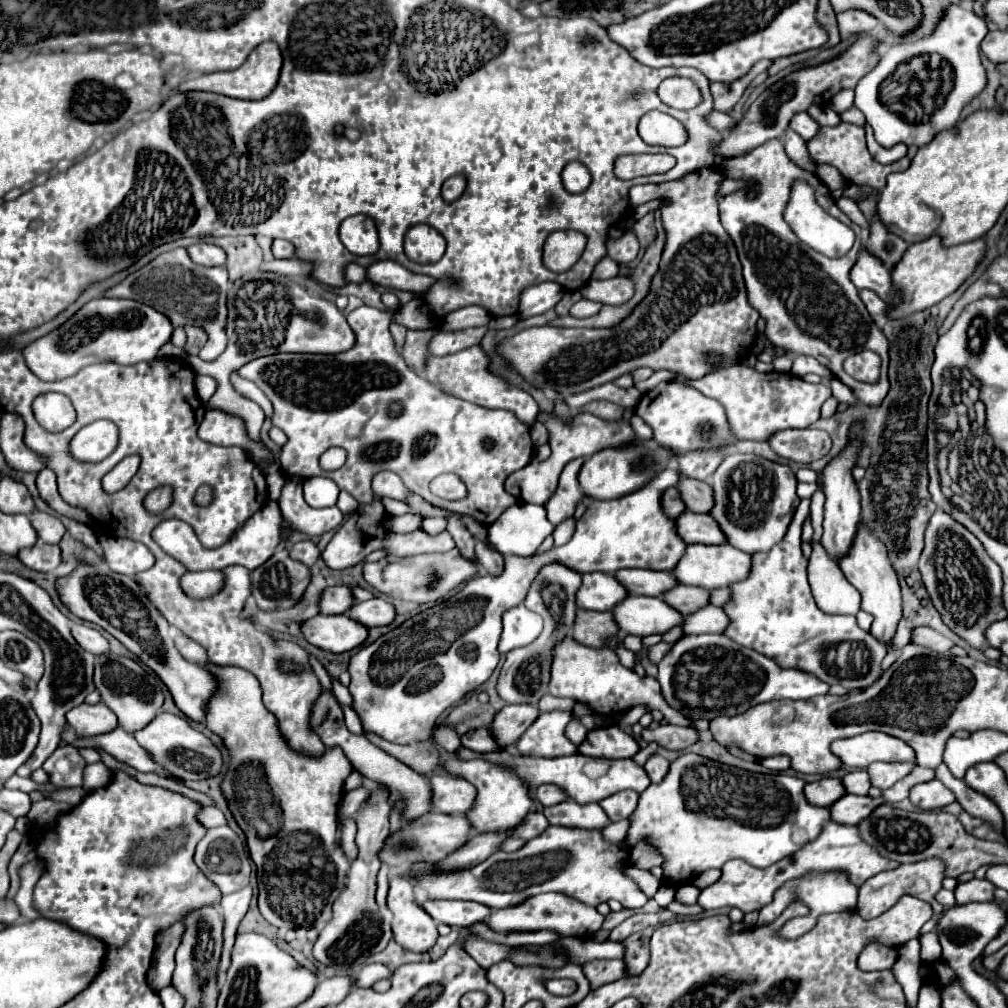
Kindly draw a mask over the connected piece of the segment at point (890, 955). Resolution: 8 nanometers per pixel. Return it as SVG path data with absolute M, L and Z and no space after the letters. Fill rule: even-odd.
M869 944L863 948L863 952L859 954L859 968L865 972L873 972L873 970L887 970L893 966L897 958L897 952L893 948L881 946L881 944Z

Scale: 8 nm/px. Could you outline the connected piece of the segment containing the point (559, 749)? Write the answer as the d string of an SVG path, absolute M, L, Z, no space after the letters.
M569 710L543 712L519 738L517 752L527 756L565 756L577 754L577 744L565 736L565 728L571 722L573 714Z

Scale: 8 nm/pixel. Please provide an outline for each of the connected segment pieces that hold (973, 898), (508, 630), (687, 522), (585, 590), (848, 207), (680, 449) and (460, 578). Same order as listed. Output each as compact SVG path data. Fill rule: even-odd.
M973 878L971 882L963 882L955 890L957 904L969 904L969 902L989 902L993 900L995 886L989 880L977 880Z
M523 604L506 611L502 617L502 623L503 631L499 640L501 654L507 654L517 646L525 646L533 642L543 630L541 616L533 614Z
M687 512L679 516L677 532L687 544L725 544L725 534L709 514Z
M585 574L577 592L577 606L585 610L613 610L615 604L627 598L625 586L613 574Z
M845 196L839 198L839 200L837 200L837 206L839 206L855 224L859 224L861 228L867 228L867 226L869 226L869 224L867 224L867 218L863 216L863 212L859 210L859 206L857 206L851 198L845 198Z
M677 380L661 382L657 388L649 390L637 404L635 414L639 414L653 428L653 440L659 446L673 450L675 456L689 450L717 448L717 446L729 446L729 452L735 452L737 438L729 430L723 406L717 400L699 394L697 390Z
M455 548L445 554L419 554L419 556L409 556L409 558L393 558L385 566L383 574L381 574L381 562L365 564L363 576L369 584L373 584L373 588L377 588L379 592L383 592L391 598L423 604L423 602L447 600L447 594L451 594L451 590L455 590L457 586L461 586L463 582L473 578L475 570L477 570L477 564L467 562Z

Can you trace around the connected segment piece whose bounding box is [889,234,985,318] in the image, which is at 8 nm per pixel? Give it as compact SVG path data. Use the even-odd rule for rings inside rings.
M933 234L933 236L925 238L923 242L911 244L907 248L907 252L903 254L901 262L891 270L893 282L903 296L903 304L889 306L889 318L907 316L907 314L931 308L933 304L941 302L943 298L953 294L975 272L975 268L983 260L983 256L985 256L985 238L945 248L941 244L941 238L937 238L937 234Z

